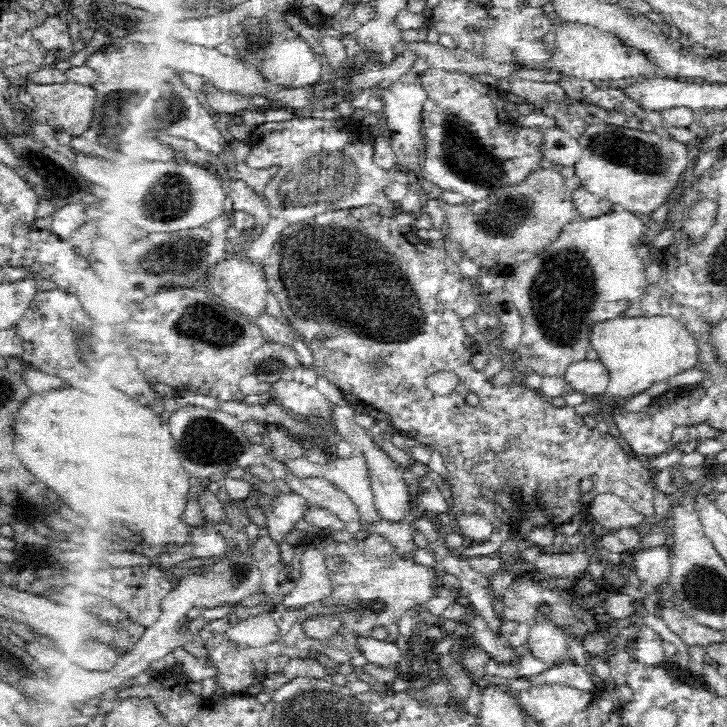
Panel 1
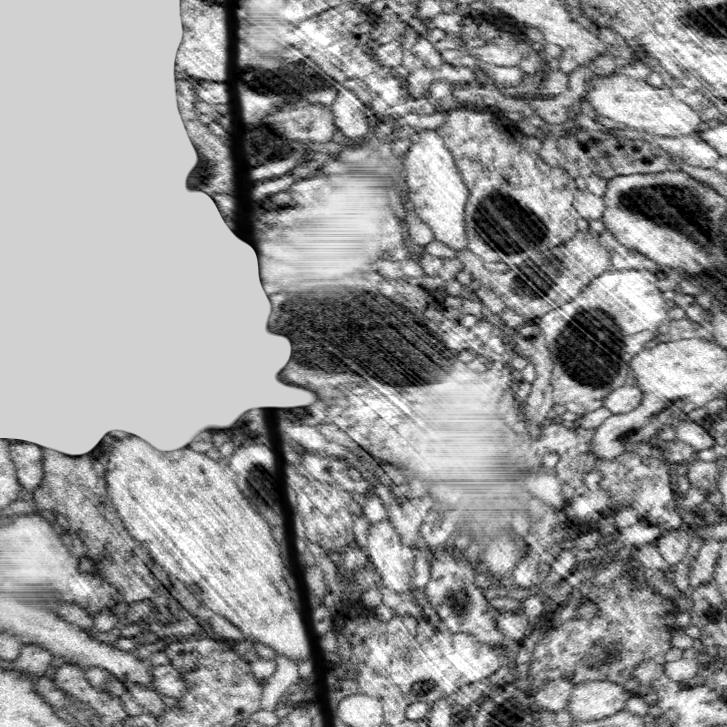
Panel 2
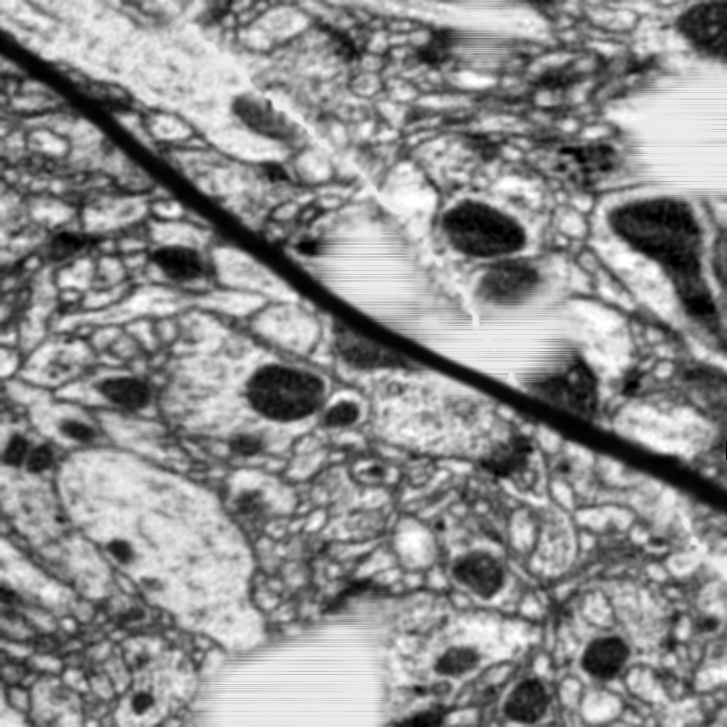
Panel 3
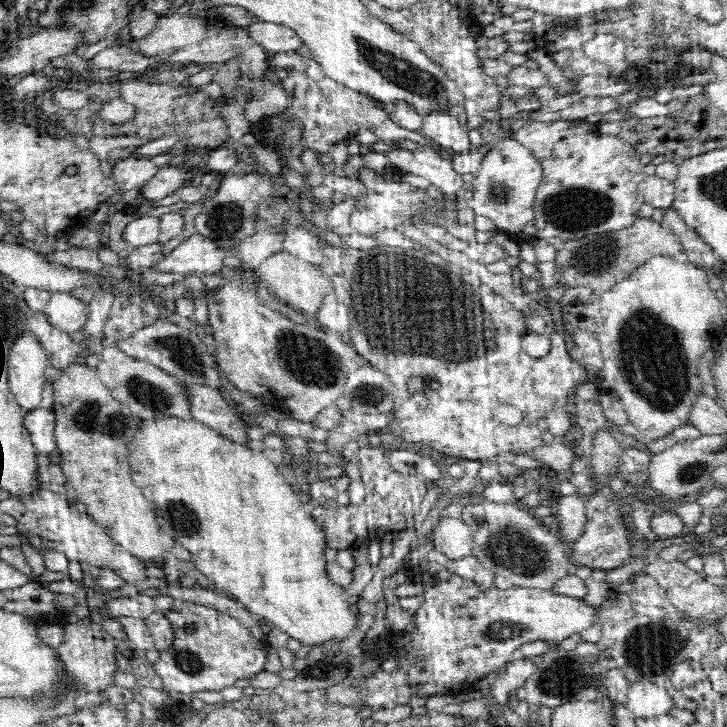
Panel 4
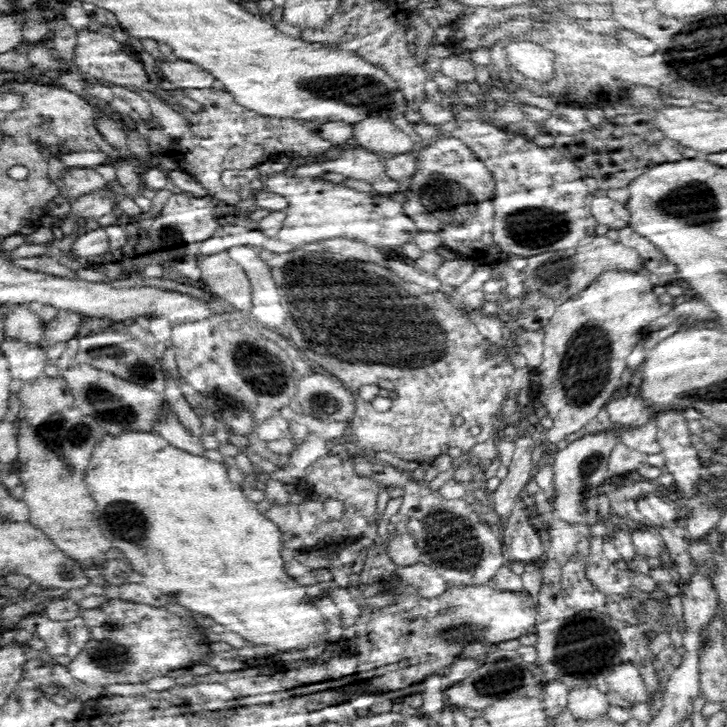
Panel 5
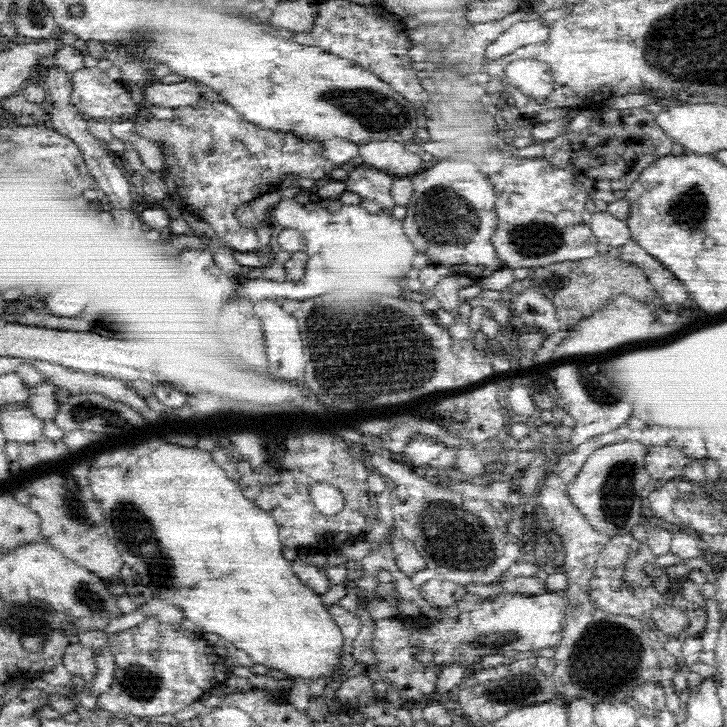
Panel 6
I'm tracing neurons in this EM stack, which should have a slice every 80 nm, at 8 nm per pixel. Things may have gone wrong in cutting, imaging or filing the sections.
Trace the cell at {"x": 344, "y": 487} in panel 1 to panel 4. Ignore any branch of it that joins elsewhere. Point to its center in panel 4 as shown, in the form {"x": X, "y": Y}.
{"x": 453, "y": 537}

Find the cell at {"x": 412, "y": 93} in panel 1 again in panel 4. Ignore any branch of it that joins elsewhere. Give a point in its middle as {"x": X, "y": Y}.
{"x": 507, "y": 179}

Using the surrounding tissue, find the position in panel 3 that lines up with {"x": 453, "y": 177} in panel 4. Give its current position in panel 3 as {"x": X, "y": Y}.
{"x": 377, "y": 218}

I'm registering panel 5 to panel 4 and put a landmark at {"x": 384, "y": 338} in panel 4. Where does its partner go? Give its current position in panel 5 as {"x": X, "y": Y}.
{"x": 329, "y": 345}

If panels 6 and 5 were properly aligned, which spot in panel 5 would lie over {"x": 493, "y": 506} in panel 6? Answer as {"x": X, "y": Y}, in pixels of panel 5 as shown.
{"x": 480, "y": 503}

